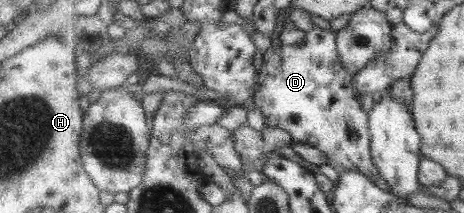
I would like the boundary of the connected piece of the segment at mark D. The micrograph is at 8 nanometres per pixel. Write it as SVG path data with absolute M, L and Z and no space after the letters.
M318 28L306 33L303 45L280 44L269 47L263 54L263 65L259 71L259 87L255 93L255 107L263 114L264 125L288 131L295 143L316 147L327 157L329 164L338 171L360 171L366 177L381 177L371 150L369 112L362 109L360 92L355 84L356 72L342 67L337 48L337 32Z

